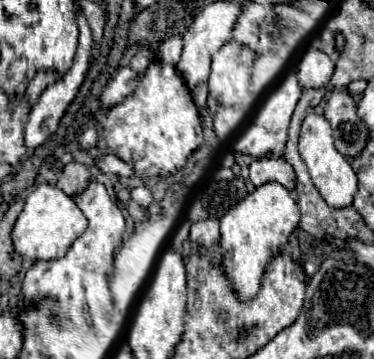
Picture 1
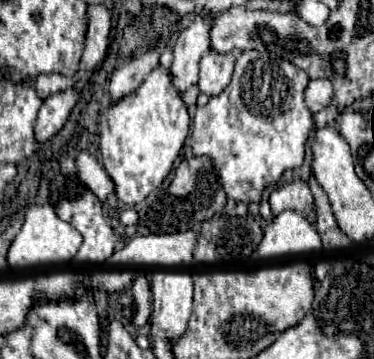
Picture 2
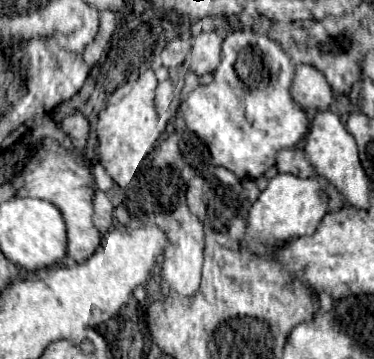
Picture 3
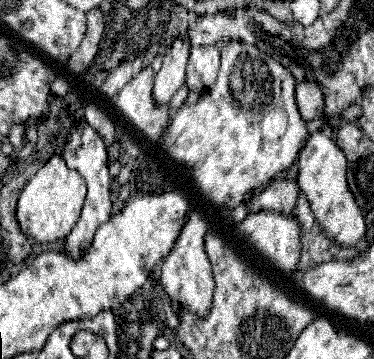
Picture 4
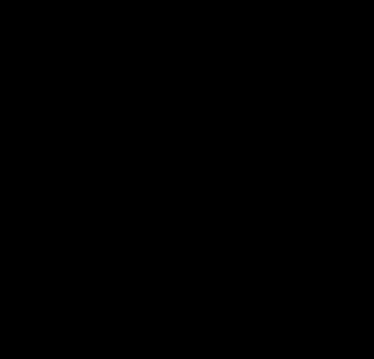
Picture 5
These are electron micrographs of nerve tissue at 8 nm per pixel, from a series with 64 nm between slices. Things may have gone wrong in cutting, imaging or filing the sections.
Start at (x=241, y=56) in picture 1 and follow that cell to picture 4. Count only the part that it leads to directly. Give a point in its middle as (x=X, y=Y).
(x=203, y=64)

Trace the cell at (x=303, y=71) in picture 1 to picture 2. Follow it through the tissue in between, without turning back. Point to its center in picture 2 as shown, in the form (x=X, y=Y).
(x=319, y=93)

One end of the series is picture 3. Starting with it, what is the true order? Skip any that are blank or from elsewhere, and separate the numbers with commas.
3, 4, 2, 1

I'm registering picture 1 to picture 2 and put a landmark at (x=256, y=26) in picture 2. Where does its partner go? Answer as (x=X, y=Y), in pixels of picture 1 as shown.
(x=276, y=26)

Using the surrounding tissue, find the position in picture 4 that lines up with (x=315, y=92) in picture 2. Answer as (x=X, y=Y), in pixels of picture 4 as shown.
(x=309, y=97)

